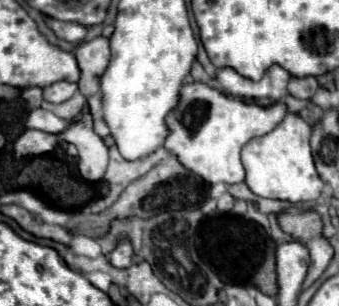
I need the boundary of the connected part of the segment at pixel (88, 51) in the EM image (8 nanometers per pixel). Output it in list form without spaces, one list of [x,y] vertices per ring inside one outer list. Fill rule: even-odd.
[[[97,37],[89,43],[83,43],[77,49],[75,57],[77,57],[79,69],[81,69],[79,91],[85,97],[91,97],[99,91],[99,79],[109,65],[109,39]]]

